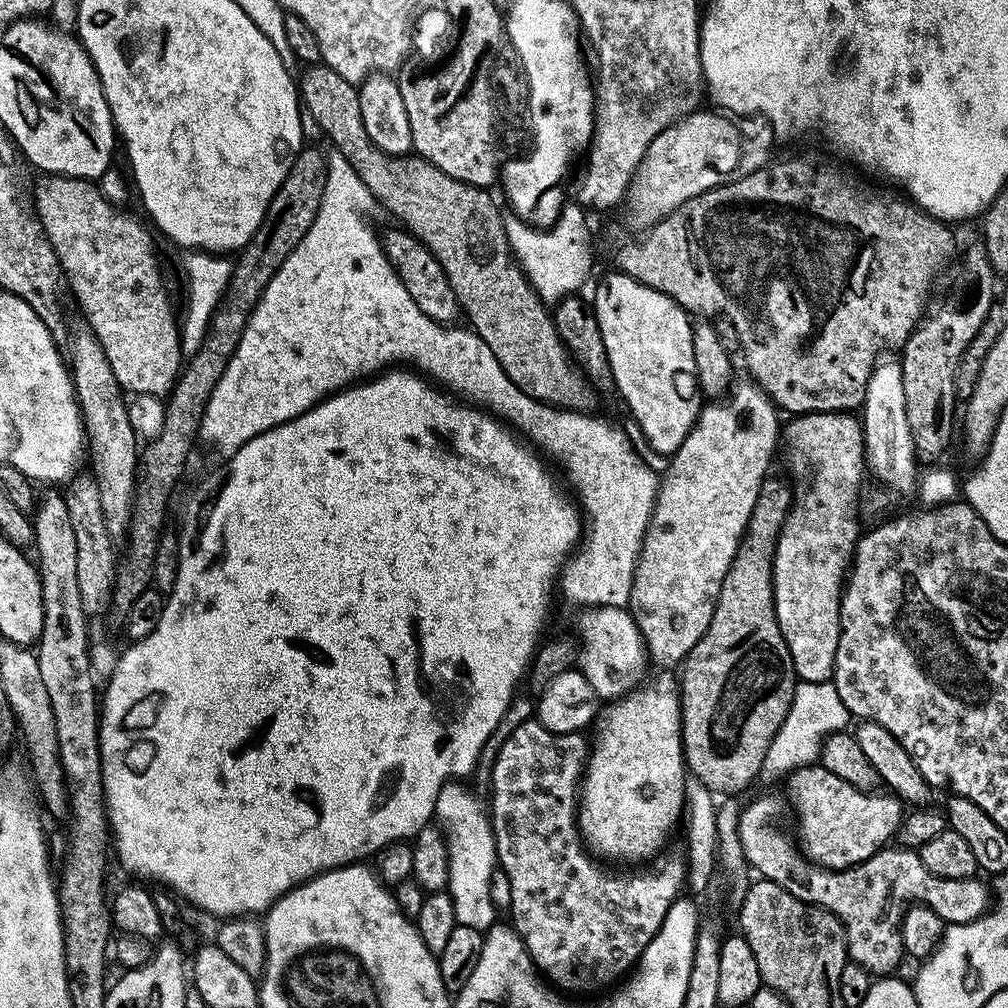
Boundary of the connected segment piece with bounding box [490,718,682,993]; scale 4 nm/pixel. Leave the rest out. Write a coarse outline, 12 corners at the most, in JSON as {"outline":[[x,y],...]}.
{"outline":[[536,718],[492,764],[510,924],[565,993],[615,985],[681,895],[603,876],[590,751]]}

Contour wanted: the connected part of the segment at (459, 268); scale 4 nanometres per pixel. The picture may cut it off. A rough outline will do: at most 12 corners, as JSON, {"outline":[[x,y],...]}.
{"outline":[[298,80],[331,147],[442,266],[471,331],[530,398],[589,381],[512,258],[492,192],[366,134],[360,90]]}

